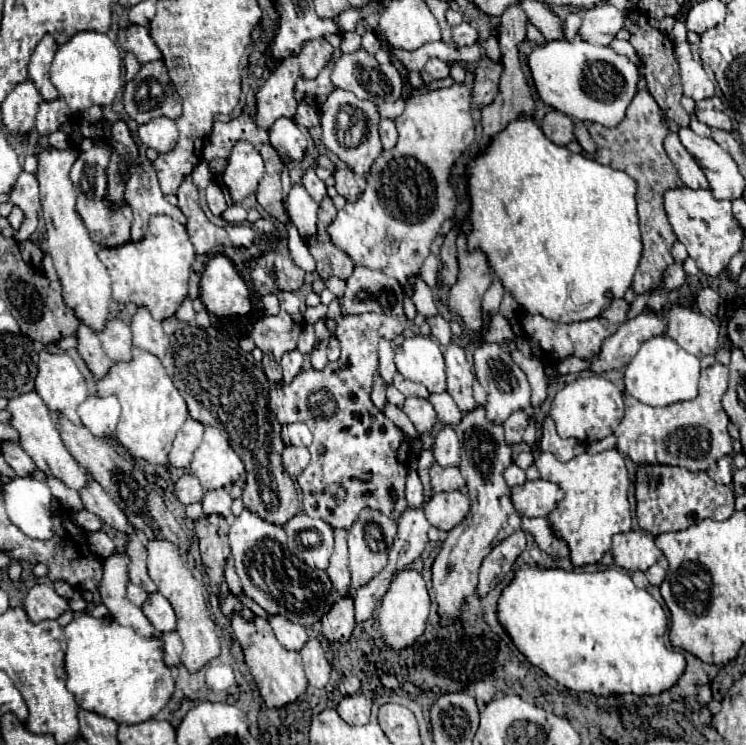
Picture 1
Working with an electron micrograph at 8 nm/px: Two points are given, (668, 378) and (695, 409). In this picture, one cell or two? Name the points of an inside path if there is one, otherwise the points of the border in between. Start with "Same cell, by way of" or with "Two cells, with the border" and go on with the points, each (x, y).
Two cells, with the border (624, 390), (630, 396), (636, 398), (636, 400), (642, 402), (642, 404), (656, 408), (690, 401), (698, 395), (701, 369)

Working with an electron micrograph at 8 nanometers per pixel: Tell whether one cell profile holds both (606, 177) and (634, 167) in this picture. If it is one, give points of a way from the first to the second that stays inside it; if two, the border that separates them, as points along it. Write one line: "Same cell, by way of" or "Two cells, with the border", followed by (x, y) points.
Two cells, with the border (592, 157), (600, 164), (626, 172), (630, 178), (636, 181), (637, 211), (643, 249)

